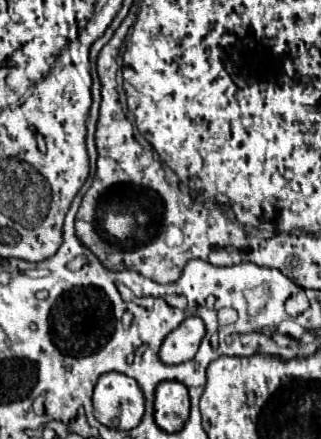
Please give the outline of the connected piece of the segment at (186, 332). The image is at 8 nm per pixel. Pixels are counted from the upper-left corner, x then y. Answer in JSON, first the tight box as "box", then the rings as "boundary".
{"box":[159,317,205,365],"boundary":[[[187,317],[177,329],[173,329],[161,349],[159,349],[159,359],[165,365],[179,365],[195,357],[199,343],[205,335],[205,325],[199,317]]]}

